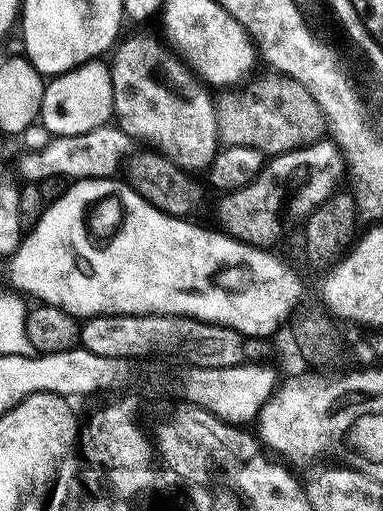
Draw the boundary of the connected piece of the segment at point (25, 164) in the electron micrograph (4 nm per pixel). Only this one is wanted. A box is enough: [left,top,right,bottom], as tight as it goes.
[17,125,133,184]

